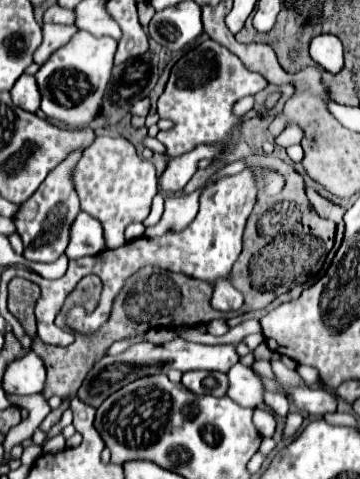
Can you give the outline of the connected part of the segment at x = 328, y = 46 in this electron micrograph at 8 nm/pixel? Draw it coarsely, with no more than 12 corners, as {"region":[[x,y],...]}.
{"region":[[335,35],[309,43],[311,59],[329,73],[343,67],[343,45]]}

